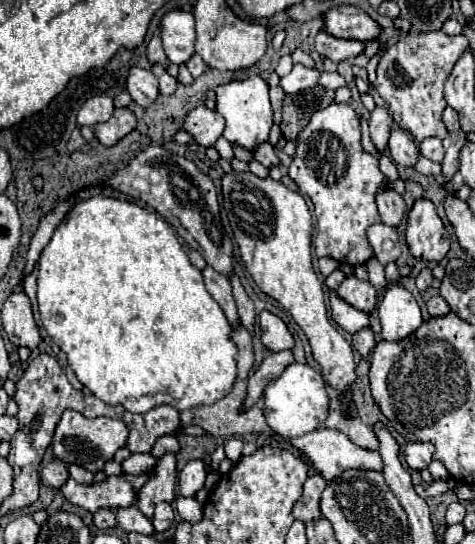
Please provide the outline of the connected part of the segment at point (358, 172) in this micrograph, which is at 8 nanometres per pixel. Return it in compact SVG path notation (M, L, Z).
M330 104L312 114L308 126L300 132L296 154L288 176L298 184L300 192L314 204L318 220L316 256L330 256L336 262L360 266L366 264L374 252L366 238L366 228L380 222L374 194L388 184L378 168L376 156L366 156L360 146L360 120L350 104Z

